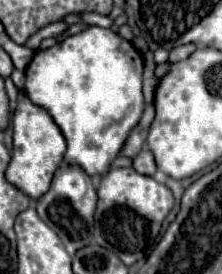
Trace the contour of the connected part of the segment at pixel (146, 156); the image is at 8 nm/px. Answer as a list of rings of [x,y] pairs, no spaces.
[[[144,147],[140,151],[140,155],[136,155],[134,159],[134,169],[142,175],[154,175],[156,173],[156,163],[154,163],[154,155],[148,147]]]

